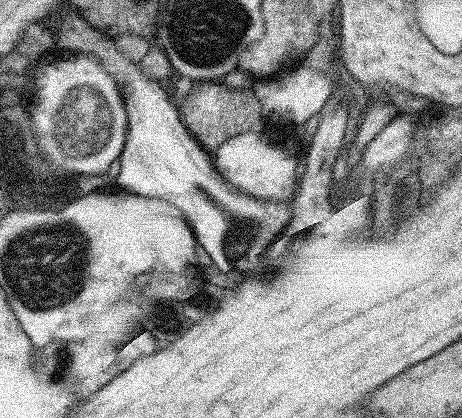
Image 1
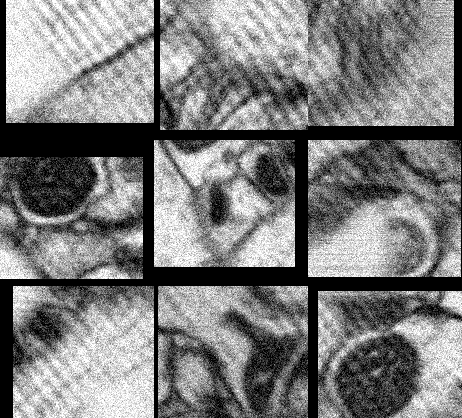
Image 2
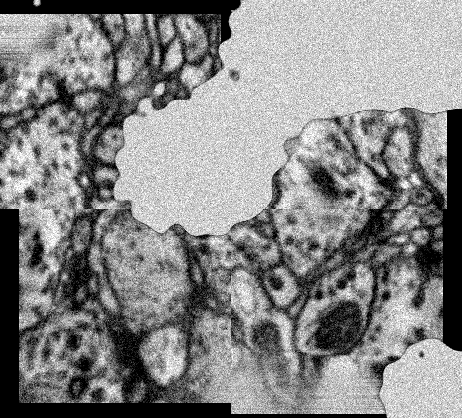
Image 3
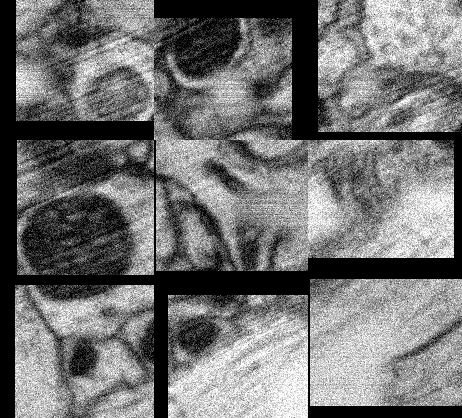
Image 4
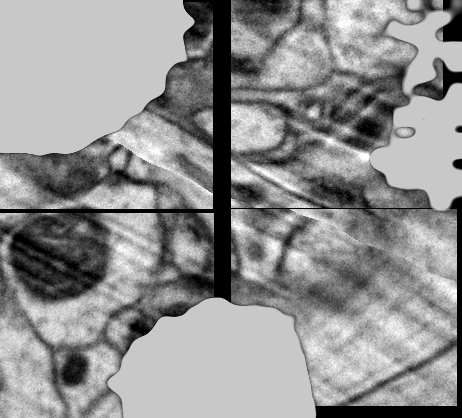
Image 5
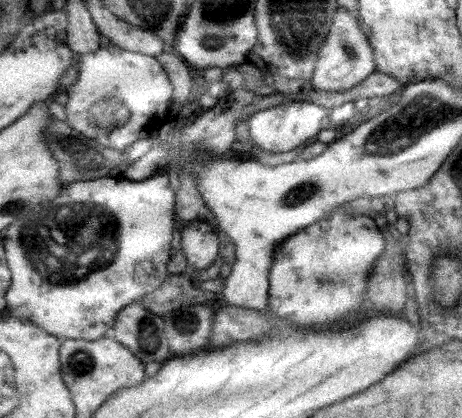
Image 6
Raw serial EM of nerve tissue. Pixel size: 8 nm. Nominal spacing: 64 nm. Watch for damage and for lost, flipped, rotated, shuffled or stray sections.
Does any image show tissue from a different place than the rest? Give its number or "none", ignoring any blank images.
3

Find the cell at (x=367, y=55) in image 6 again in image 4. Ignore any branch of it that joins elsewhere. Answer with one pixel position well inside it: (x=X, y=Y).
(x=339, y=49)

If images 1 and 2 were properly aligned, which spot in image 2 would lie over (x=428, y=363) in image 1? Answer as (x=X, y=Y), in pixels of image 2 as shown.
(x=107, y=68)

